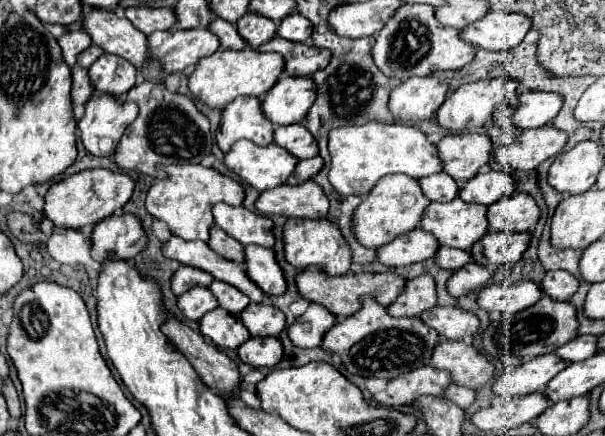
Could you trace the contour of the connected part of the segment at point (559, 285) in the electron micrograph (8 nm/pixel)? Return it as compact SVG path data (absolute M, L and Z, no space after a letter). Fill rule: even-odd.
M554 270L554 272L546 272L540 286L544 288L544 294L556 300L570 300L576 294L580 282L566 270Z

